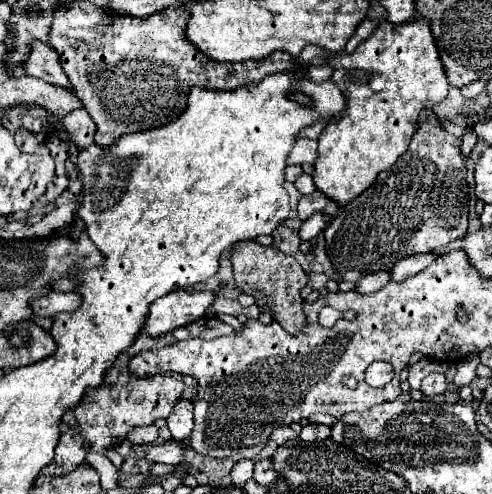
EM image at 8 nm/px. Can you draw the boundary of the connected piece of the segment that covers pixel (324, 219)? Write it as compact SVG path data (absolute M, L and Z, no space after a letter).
M310 216L310 218L302 224L302 228L300 228L300 238L302 238L302 240L312 240L312 238L316 238L316 236L326 228L328 222L330 222L330 216Z

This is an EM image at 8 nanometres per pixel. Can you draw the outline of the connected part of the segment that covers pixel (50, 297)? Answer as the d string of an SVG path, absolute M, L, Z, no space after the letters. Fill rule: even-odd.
M48 292L32 300L32 310L36 316L56 316L60 312L74 312L80 306L80 296L76 292Z

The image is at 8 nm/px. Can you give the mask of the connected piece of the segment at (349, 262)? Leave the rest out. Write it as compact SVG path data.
M422 110L418 120L418 130L410 142L410 148L390 166L378 174L376 182L362 192L358 198L340 208L338 216L332 218L328 228L324 230L328 254L336 260L338 272L342 280L356 282L366 274L388 270L398 260L432 252L440 246L446 246L452 240L458 240L468 230L468 182L466 182L466 158L462 156L462 140L454 134L446 132L440 120L432 110Z

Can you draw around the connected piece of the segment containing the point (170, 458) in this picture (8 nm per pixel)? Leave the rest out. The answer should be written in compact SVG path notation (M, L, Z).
M170 440L162 446L150 446L144 452L144 458L150 464L158 464L158 462L160 464L180 464L182 456L184 456L184 448L174 440Z

